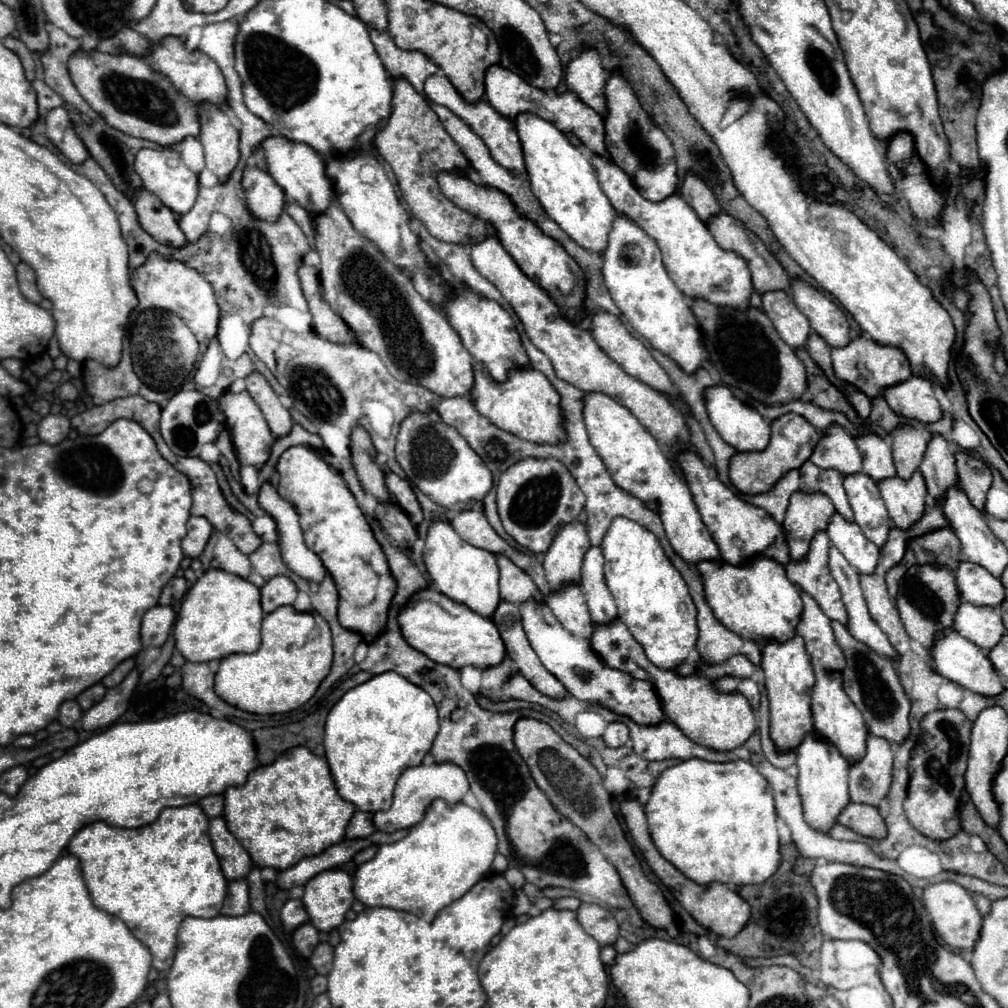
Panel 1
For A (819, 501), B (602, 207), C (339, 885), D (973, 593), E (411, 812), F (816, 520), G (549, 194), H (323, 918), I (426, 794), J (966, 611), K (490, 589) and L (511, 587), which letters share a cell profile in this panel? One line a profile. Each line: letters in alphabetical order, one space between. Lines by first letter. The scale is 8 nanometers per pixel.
A F
B G
C H
D
E I
J
K
L

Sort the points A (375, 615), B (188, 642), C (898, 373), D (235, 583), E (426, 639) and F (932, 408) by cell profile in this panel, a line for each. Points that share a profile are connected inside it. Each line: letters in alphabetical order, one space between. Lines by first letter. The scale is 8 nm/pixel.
A
B D
C
E
F

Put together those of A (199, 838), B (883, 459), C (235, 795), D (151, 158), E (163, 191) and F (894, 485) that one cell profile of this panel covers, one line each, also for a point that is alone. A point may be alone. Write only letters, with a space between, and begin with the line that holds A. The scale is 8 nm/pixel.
A
B
C
D E
F

